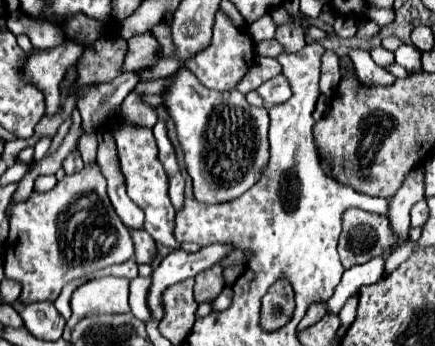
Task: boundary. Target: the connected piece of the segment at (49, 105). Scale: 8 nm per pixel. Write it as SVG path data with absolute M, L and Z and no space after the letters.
M65 40L61 46L55 46L51 50L39 52L33 50L33 54L27 58L25 76L31 84L35 84L45 96L46 115L55 116L61 106L61 92L59 84L67 72L67 68L75 66L79 56L83 54L83 46L75 44L73 40Z

